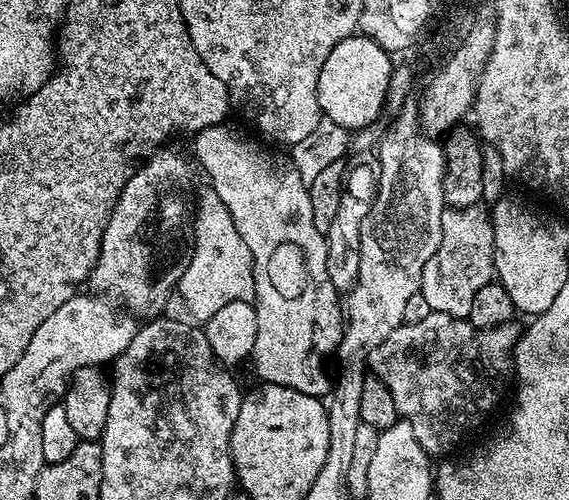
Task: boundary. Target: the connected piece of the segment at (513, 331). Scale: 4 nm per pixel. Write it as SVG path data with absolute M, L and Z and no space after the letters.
M430 312L417 322L402 323L391 332L375 351L375 368L372 373L387 384L394 397L398 415L409 421L420 447L430 457L444 457L455 449L463 438L477 429L500 402L508 384L515 376L514 355L523 333L521 324L512 320L491 326L475 328L468 319L448 316L447 313Z

